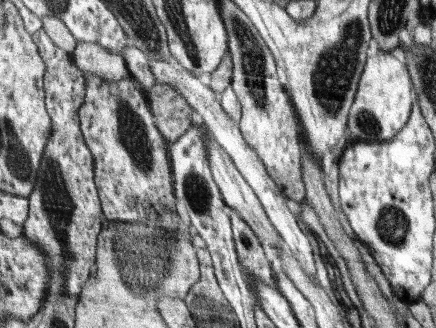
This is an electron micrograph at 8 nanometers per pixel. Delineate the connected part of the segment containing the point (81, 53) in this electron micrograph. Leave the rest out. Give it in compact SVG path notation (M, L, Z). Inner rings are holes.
M77 41L71 58L82 72L99 76L105 81L132 79L125 59L99 44Z

